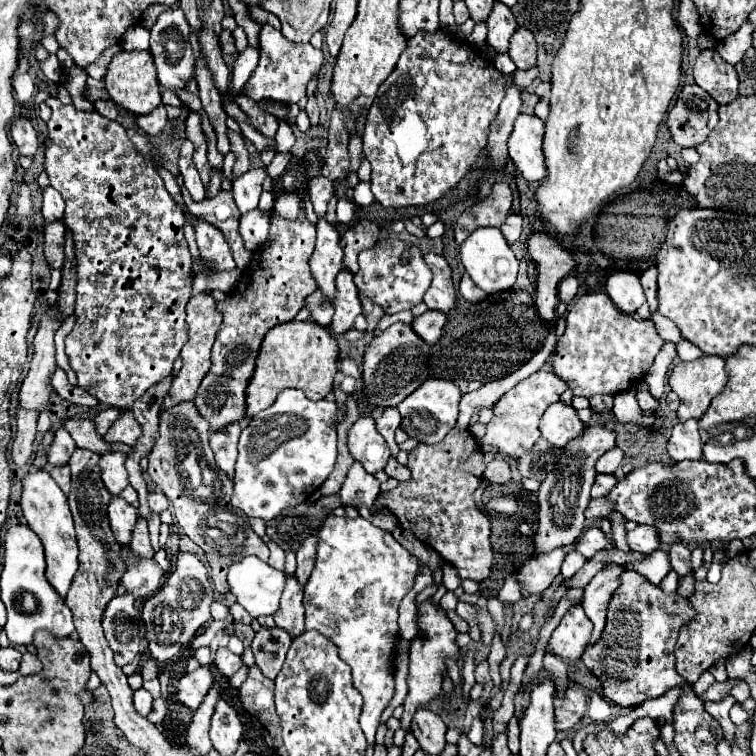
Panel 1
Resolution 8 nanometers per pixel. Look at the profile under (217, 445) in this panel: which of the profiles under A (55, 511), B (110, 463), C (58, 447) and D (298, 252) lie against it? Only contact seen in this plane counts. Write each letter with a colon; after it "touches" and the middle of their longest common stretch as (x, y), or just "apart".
A: apart
B: apart
C: apart
D: touches (225, 425)

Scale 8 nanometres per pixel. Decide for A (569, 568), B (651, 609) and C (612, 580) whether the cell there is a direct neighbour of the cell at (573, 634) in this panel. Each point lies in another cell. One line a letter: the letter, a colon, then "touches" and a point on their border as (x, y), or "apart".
A: apart
B: touches (583, 652)
C: touches (590, 621)

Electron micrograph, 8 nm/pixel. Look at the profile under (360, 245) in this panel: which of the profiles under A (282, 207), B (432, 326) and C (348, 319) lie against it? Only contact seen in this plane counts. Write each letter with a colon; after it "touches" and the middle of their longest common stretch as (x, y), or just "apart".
A: apart
B: apart
C: touches (348, 270)

